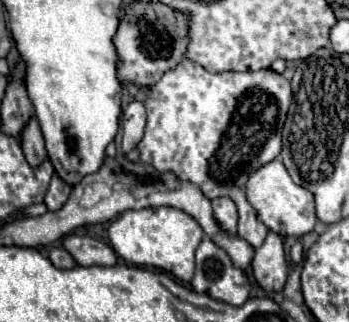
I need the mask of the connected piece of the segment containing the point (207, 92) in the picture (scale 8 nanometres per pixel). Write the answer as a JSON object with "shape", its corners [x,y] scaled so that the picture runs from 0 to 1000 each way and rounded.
{"shape":[[[524,183],[501,214],[479,220],[444,270],[427,276],[415,307],[421,394],[410,432],[393,444],[398,500],[444,519],[450,531],[484,531],[507,556],[559,568],[593,618],[662,612],[685,655],[685,736],[702,742],[725,773],[748,767],[771,711],[742,693],[725,643],[702,612],[702,568],[719,531],[794,494],[805,475],[805,401],[817,382],[822,339],[834,326],[834,258],[782,214],[742,214],[725,227],[599,227],[576,202]]]}

